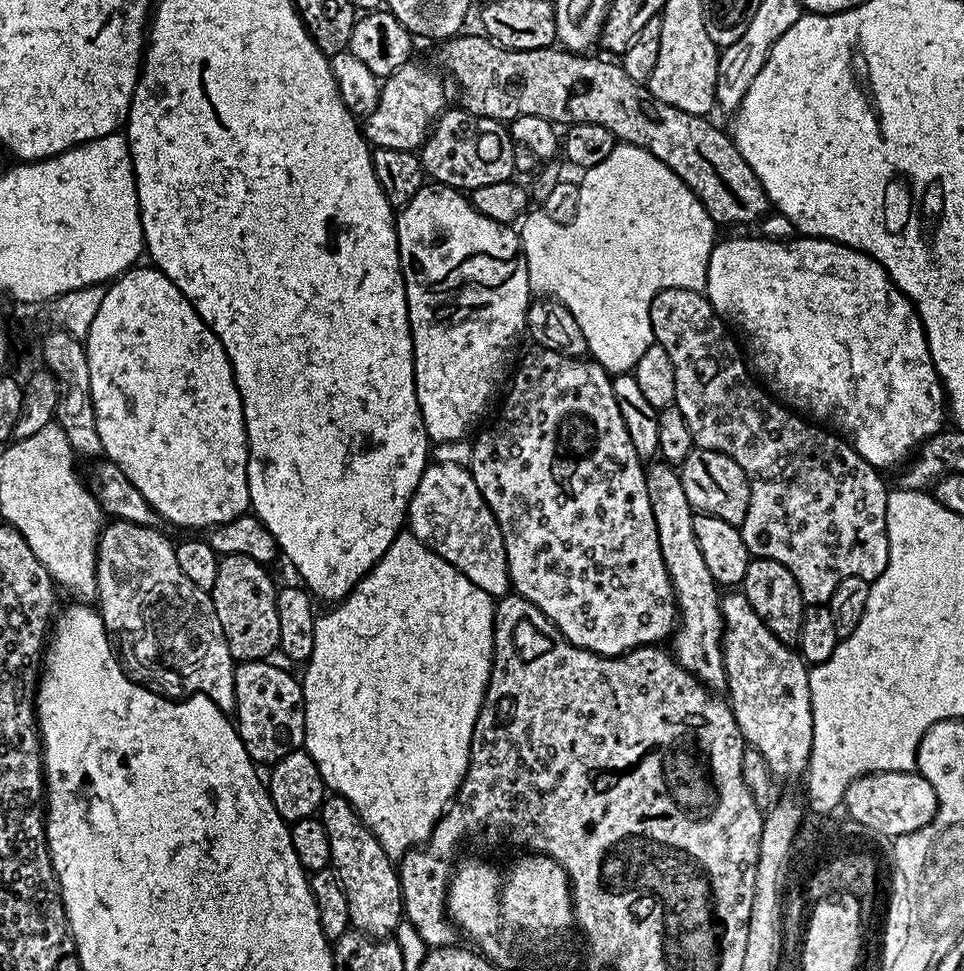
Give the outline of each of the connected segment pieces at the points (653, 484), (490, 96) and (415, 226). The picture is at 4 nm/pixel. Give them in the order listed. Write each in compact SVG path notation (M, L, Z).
M656 462L651 467L646 472L650 510L654 510L658 526L658 546L662 550L662 562L666 562L666 570L670 574L678 613L678 623L670 640L670 651L675 660L690 674L698 677L709 690L727 689L728 678L722 643L724 618L720 613L722 592L714 578L710 578L710 570L702 559L702 550L698 550L698 542L694 542L692 503L686 498L679 471L673 465Z
M457 34L451 40L443 41L439 45L440 48L440 64L439 67L452 75L454 83L460 87L460 100L464 111L472 112L475 116L485 116L486 118L494 118L501 122L511 122L519 118L519 116L537 116L538 118L546 118L552 121L557 126L571 126L573 124L597 124L598 126L606 126L606 130L613 132L617 141L633 144L642 150L646 150L650 154L654 154L654 158L661 160L666 167L674 170L674 174L678 174L678 178L682 178L685 186L695 194L700 200L700 207L703 215L708 216L716 224L752 224L764 220L770 212L770 201L766 190L762 186L762 182L758 182L758 174L754 174L754 170L750 166L750 162L746 162L746 158L742 158L742 154L738 150L738 146L732 141L731 135L727 131L724 132L720 128L715 128L711 124L711 119L708 116L699 116L698 114L686 114L686 110L678 110L674 106L666 106L666 102L662 102L658 98L654 98L647 87L638 82L634 82L634 78L630 78L630 74L626 74L623 63L614 61L612 58L604 58L608 60L599 60L593 54L581 54L579 52L570 52L560 46L550 48L539 48L538 50L510 50L504 48L495 40L489 40L483 34L477 36L464 36L465 34Z
M432 182L420 188L407 206L399 209L396 241L400 269L404 275L422 422L428 431L429 441L436 444L463 441L467 432L483 418L496 391L505 387L514 368L512 351L516 348L516 335L526 328L530 289L519 231L507 224L494 222L494 218L486 218L486 214L478 214L463 191Z

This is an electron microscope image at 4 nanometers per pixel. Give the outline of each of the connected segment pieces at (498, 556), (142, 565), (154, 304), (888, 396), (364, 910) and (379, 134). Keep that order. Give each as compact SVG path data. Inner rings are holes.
M429 463L408 503L406 528L411 535L417 536L422 543L427 544L430 550L434 550L446 562L450 562L450 566L454 566L459 572L466 574L466 578L470 578L470 582L474 582L474 586L486 590L486 594L490 594L493 598L509 595L512 579L508 573L502 530L498 526L486 498L482 498L482 490L478 490L478 482L474 482L471 471L463 463Z
M113 519L105 523L100 530L100 539L96 541L96 594L100 600L98 611L109 633L124 636L128 644L140 656L148 660L161 660L168 668L173 668L184 679L184 684L192 694L210 698L218 710L225 714L236 711L234 698L234 674L236 664L226 646L222 634L222 622L214 611L212 593L194 586L182 569L178 567L176 544L163 536L160 528L138 526L134 522Z
M133 266L122 276L116 277L107 285L102 306L98 306L98 314L94 314L94 322L90 322L90 330L84 344L84 352L88 355L88 369L90 370L90 396L94 402L94 414L98 422L98 438L102 438L103 455L113 460L138 486L142 498L150 502L150 506L160 515L161 521L177 524L180 528L219 528L221 524L230 522L234 518L245 515L249 511L248 499L248 435L244 425L244 411L242 398L238 394L236 380L232 377L232 364L228 361L226 350L222 342L218 342L216 335L206 326L206 322L194 310L194 306L162 274L155 266L140 268Z
M756 234L736 236L733 240L712 244L706 295L712 303L712 309L720 315L720 319L731 325L737 333L740 331L744 335L742 344L746 349L747 359L755 375L762 381L763 387L772 394L776 394L780 388L779 399L788 402L792 396L792 380L812 380L812 388L816 391L817 398L828 403L827 423L837 433L847 437L859 456L873 468L885 470L884 468L892 468L895 464L903 465L929 436L941 431L943 424L940 423L946 420L946 393L940 375L936 373L936 367L930 358L920 315L916 313L915 304L896 287L896 283L888 277L886 269L873 256L857 252L855 248L833 240L824 240L821 236L800 234L786 240L765 239Z
M329 795L320 806L318 818L326 826L326 838L330 838L331 867L336 870L350 906L351 927L376 940L389 939L405 919L397 865L382 850L378 838L374 838L346 797Z
M409 62L382 80L378 106L362 124L364 138L369 145L408 152L419 149L435 119L446 108L444 84L440 81L441 73L436 72L431 72L415 62Z

